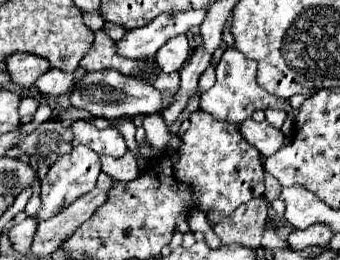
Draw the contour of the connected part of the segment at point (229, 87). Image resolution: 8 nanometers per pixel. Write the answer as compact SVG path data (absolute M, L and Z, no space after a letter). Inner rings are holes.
M227 48L221 56L221 62L217 64L217 82L213 84L213 88L209 88L207 92L201 94L199 100L199 108L209 112L213 118L221 120L221 122L243 122L247 120L255 110L265 110L269 106L273 108L283 108L289 110L289 102L281 100L273 94L269 94L267 90L263 90L261 86L257 86L255 80L255 72L257 72L257 62L255 60L245 60L241 52L237 52L235 48Z

